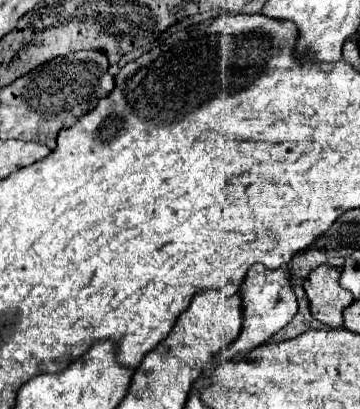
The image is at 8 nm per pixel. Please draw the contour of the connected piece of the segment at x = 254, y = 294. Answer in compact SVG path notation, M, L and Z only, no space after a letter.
M253 265L247 271L247 277L239 289L241 301L243 301L243 325L241 325L241 333L237 337L237 341L233 345L227 345L217 357L215 361L209 365L211 369L215 369L215 365L223 359L233 359L237 355L245 355L251 349L255 349L257 345L267 343L275 333L279 333L297 313L297 299L295 293L291 289L289 283L289 273L285 269L267 269L263 265Z

